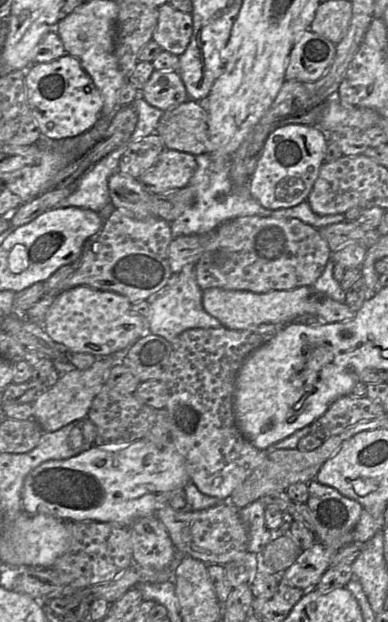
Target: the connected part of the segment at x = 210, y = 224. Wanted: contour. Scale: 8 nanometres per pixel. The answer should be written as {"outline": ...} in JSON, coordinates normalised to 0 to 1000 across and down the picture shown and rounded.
{"outline":[[[515,248],[503,251],[508,260],[508,272],[495,283],[485,299],[492,302],[503,325],[495,331],[490,331],[482,338],[477,338],[456,352],[438,359],[443,381],[459,381],[469,378],[521,378],[539,375],[554,370],[567,360],[613,350],[613,349],[631,349],[631,347],[668,347],[668,349],[701,349],[701,350],[755,350],[768,352],[817,370],[866,359],[889,357],[889,344],[866,344],[866,346],[838,346],[827,347],[809,342],[789,323],[773,326],[765,331],[735,336],[714,336],[714,338],[693,338],[675,333],[649,315],[642,304],[642,293],[637,299],[619,299],[608,301],[601,297],[598,289],[593,286],[593,267],[582,267],[575,273],[564,277],[546,275],[541,267],[549,260],[539,248]]]}

